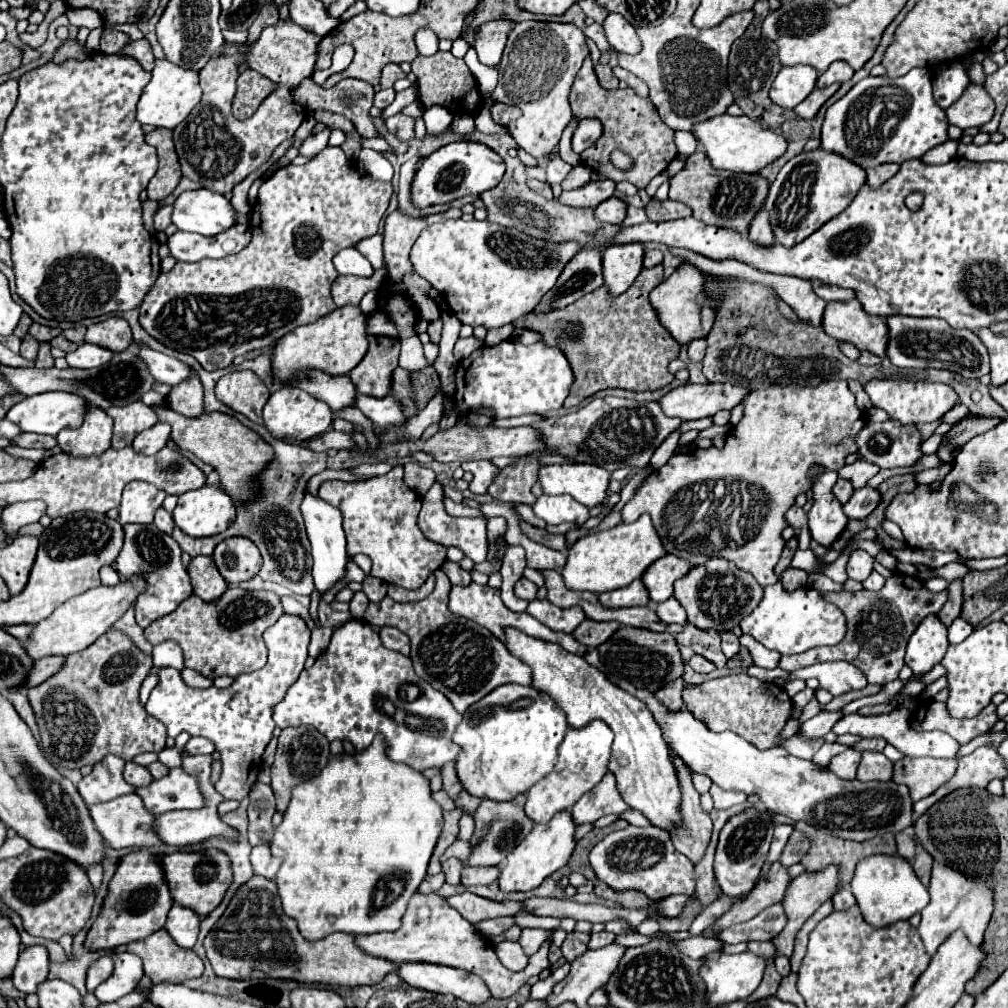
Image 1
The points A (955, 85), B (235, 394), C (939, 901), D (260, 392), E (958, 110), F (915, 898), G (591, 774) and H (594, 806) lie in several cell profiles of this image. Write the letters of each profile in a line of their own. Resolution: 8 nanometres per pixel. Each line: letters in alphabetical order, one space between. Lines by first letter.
A
B D
C
E
F
G
H

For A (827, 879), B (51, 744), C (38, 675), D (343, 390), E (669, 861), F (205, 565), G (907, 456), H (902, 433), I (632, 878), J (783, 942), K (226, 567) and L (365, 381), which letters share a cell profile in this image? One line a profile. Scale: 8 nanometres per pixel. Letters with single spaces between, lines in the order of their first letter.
A J
B
C
D
E I
F
G H
K
L

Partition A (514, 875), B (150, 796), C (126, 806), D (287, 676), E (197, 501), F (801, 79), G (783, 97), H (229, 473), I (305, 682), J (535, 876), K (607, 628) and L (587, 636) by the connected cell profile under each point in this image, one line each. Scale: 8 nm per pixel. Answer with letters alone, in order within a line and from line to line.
A J
B
C
D
E
F G
H
I
K L

